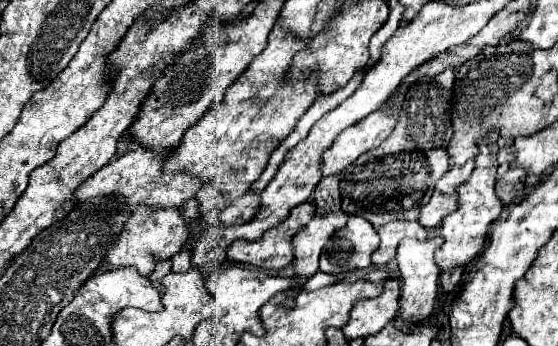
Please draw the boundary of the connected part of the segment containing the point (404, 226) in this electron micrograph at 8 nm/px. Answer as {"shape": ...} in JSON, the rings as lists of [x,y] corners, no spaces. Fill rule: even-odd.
{"shape":[[[390,221],[378,229],[380,235],[380,247],[378,247],[378,257],[388,257],[388,261],[394,259],[396,247],[404,237],[416,237],[416,239],[426,239],[426,229],[418,221]]]}

